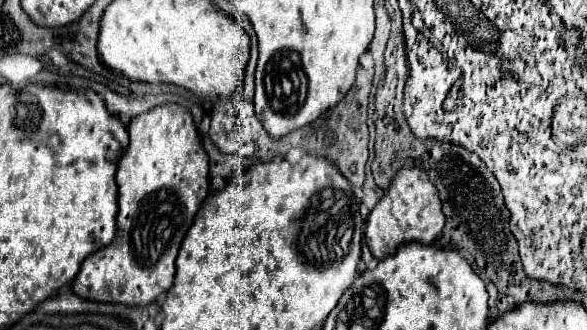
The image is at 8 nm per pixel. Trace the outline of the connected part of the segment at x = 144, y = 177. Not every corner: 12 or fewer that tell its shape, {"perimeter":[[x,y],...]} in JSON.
{"perimeter":[[193,116],[129,124],[117,236],[73,280],[85,300],[145,306],[173,284],[209,194]]}

